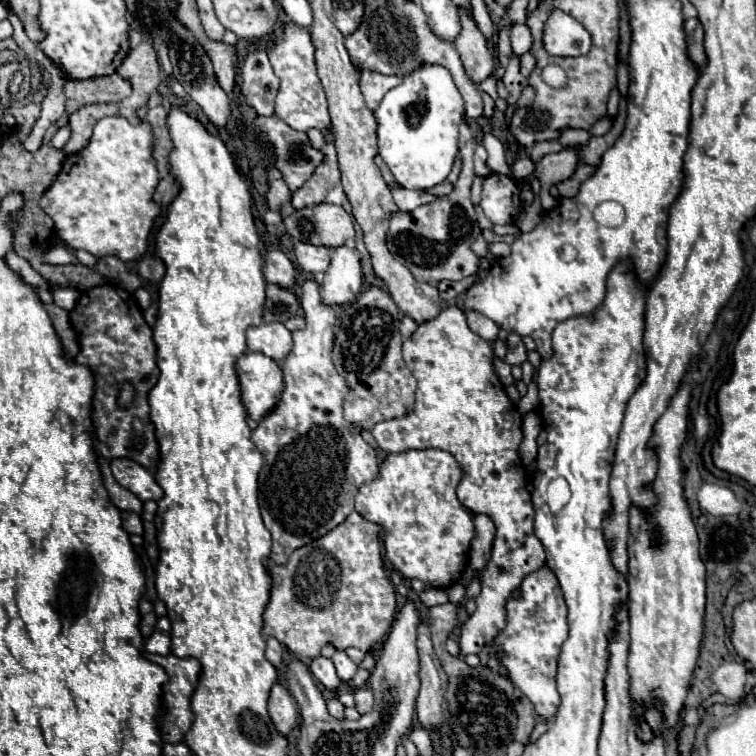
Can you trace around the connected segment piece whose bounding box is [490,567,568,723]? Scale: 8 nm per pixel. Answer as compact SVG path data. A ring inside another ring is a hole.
M548 567L528 573L518 591L520 597L508 597L506 601L506 627L490 641L490 657L502 653L498 663L506 667L510 683L530 699L536 717L550 723L560 705L560 695L556 691L556 665L560 647L568 637L566 603L558 581Z

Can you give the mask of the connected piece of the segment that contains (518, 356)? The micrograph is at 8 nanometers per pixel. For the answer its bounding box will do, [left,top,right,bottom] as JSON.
[506,333,526,365]

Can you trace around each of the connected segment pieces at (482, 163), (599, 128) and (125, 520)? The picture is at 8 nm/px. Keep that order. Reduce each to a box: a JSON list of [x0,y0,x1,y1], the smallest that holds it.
[[474,143,488,175],[589,116,614,136],[122,511,142,535]]

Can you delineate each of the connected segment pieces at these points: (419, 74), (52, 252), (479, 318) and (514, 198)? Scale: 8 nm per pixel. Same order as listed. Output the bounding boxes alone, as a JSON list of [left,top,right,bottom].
[[374,67,464,191],[42,247,76,265],[466,309,498,343],[480,175,520,225]]

